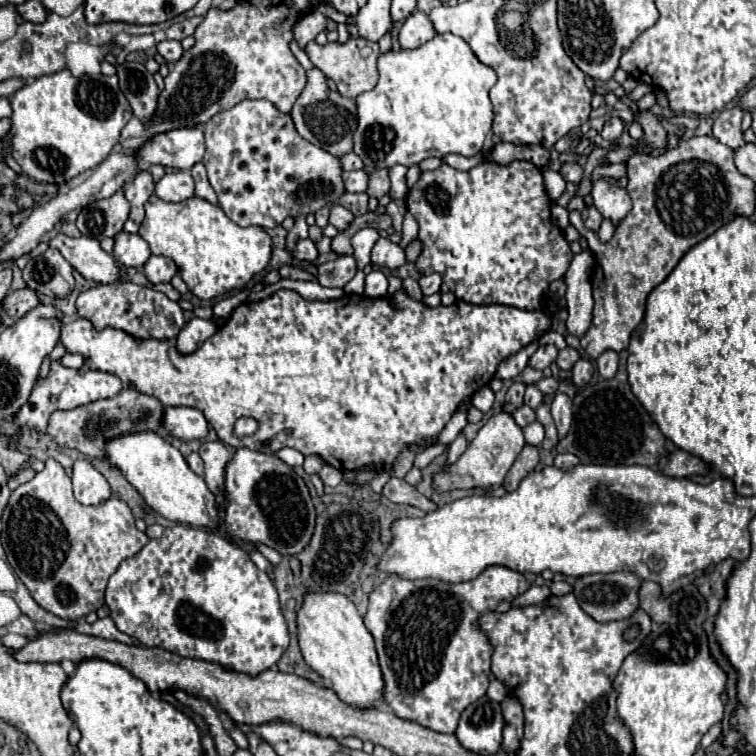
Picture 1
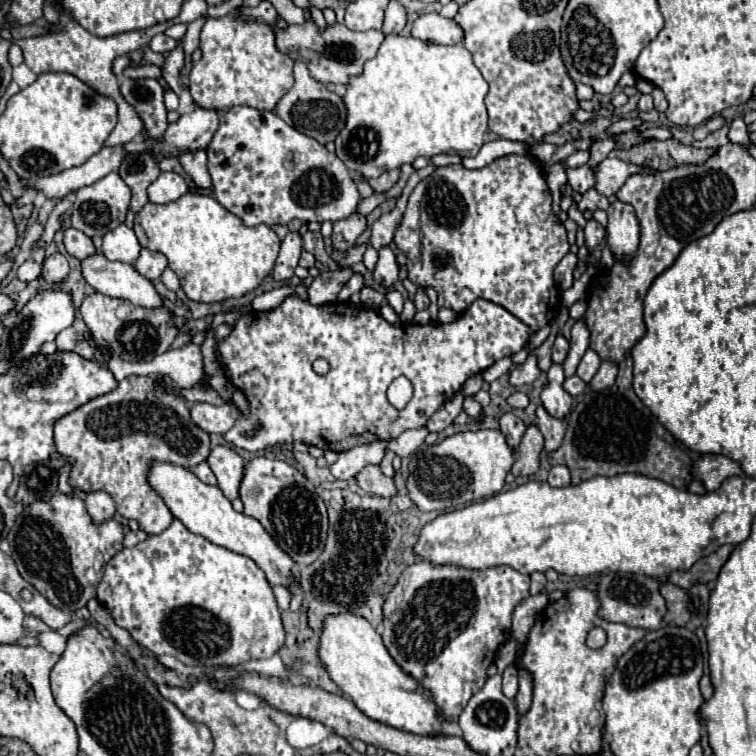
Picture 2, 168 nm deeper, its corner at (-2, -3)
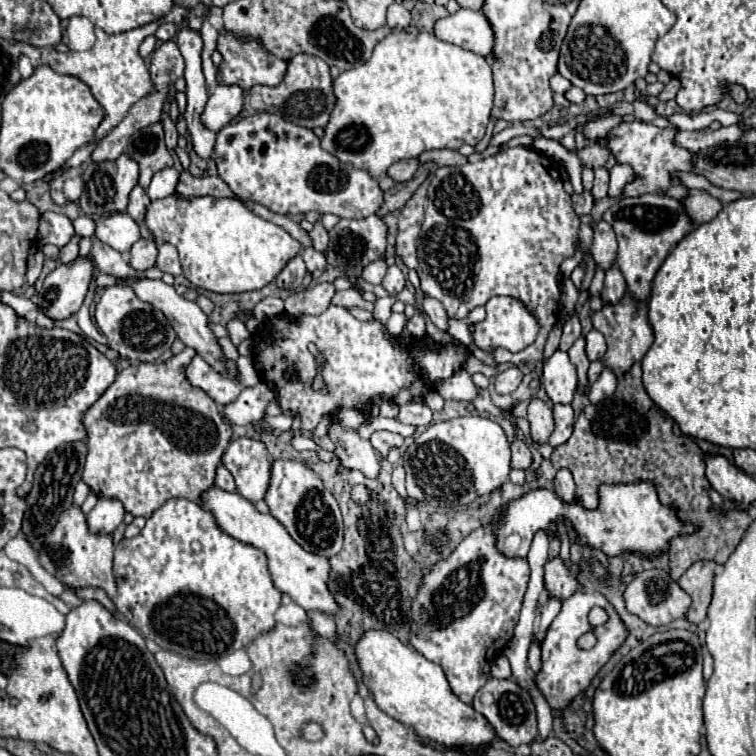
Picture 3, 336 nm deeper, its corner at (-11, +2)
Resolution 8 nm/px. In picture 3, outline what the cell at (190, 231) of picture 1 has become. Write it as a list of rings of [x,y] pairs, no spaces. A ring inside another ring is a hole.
[[[173,193],[149,203],[145,225],[155,241],[171,243],[181,259],[183,275],[197,287],[213,293],[243,293],[271,283],[283,265],[301,251],[285,229],[255,215],[235,197],[195,197],[185,199]]]

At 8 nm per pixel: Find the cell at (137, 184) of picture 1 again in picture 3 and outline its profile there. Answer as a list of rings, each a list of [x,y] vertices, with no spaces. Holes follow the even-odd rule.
[[[153,123],[141,131],[137,131],[127,147],[127,155],[137,161],[141,175],[139,175],[139,185],[147,189],[151,183],[151,177],[173,165],[173,157],[169,149],[163,143],[163,127],[159,123]]]

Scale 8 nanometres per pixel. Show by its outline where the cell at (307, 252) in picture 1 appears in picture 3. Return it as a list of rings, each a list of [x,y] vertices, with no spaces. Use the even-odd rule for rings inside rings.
[[[307,247],[307,249],[303,249],[303,259],[305,259],[305,263],[307,263],[307,269],[309,271],[315,271],[315,269],[323,269],[325,265],[327,265],[327,261],[325,261],[325,255],[323,253],[319,253],[319,251],[315,251],[313,247]]]

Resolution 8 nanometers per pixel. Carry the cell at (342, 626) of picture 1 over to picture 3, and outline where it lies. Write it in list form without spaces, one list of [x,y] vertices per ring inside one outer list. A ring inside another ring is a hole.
[[[365,631],[355,643],[355,657],[363,673],[363,683],[373,695],[377,707],[399,723],[411,725],[419,737],[455,749],[465,745],[481,747],[499,741],[487,719],[453,695],[443,669],[427,661],[413,647],[403,645],[389,631]]]

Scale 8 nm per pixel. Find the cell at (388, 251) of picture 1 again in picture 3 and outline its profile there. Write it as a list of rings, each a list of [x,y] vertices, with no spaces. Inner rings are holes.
[[[391,265],[387,269],[387,275],[383,279],[383,287],[391,295],[397,295],[405,287],[405,275],[403,275],[403,271],[397,265]]]

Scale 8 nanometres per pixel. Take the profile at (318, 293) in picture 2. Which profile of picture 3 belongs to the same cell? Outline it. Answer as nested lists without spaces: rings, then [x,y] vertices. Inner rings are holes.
[[[315,283],[285,299],[285,311],[289,315],[319,315],[323,313],[335,295],[333,283]]]

